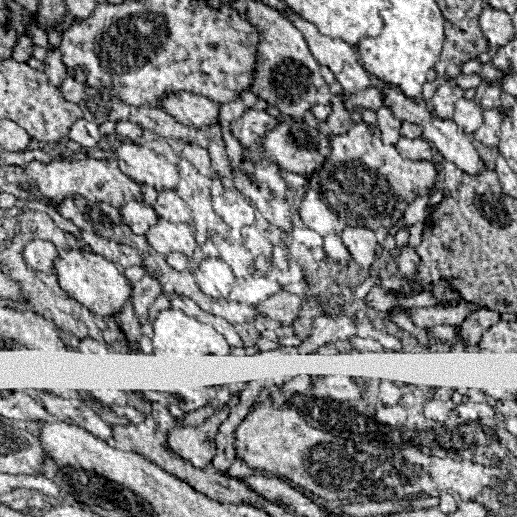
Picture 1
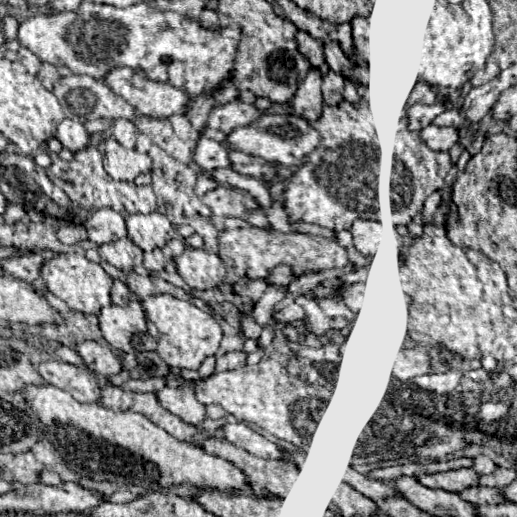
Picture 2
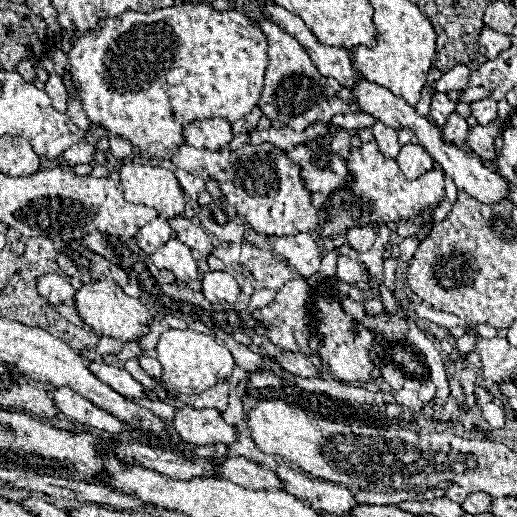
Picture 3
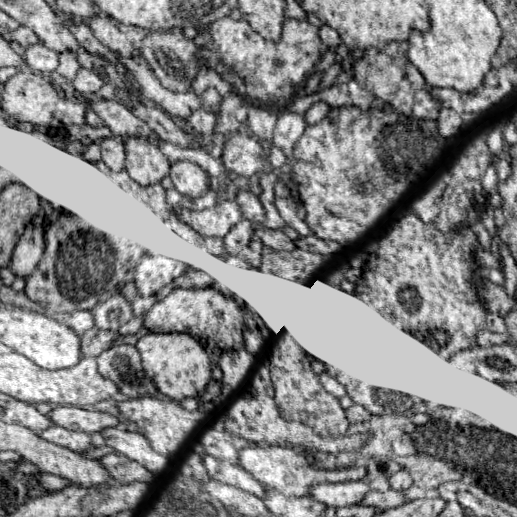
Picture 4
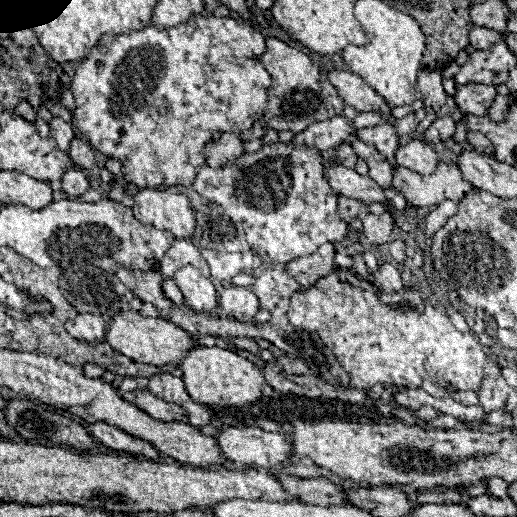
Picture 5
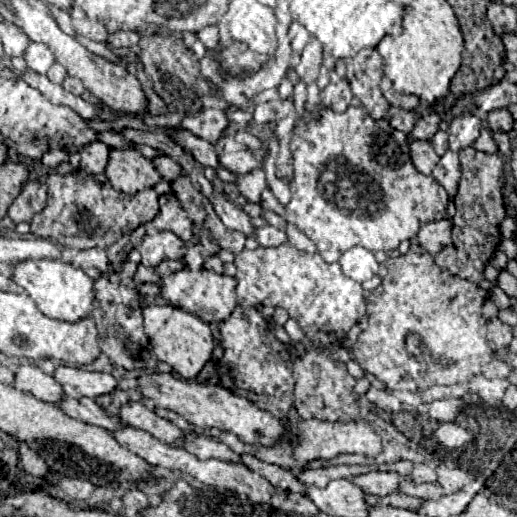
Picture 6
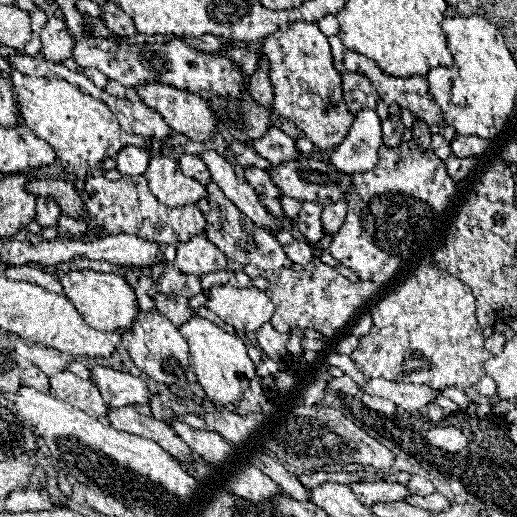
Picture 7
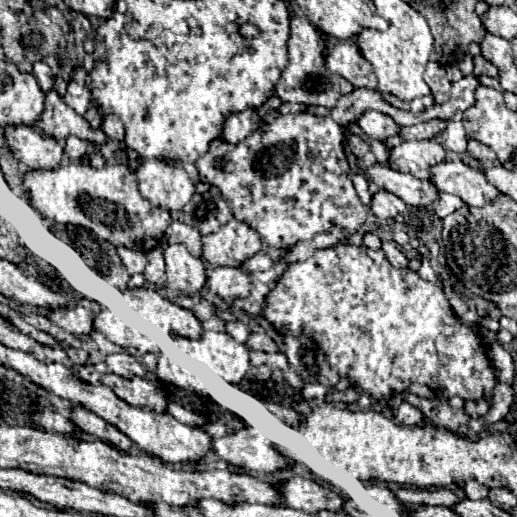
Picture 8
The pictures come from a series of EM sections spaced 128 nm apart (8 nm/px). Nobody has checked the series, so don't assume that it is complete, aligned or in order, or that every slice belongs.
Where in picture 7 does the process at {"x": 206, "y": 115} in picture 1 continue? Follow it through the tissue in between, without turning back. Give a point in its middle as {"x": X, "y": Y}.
{"x": 186, "y": 114}

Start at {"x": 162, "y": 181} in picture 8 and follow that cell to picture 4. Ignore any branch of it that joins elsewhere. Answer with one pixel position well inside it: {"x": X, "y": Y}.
{"x": 145, "y": 162}

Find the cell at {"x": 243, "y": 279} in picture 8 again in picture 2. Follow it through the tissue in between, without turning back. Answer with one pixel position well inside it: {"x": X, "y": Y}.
{"x": 200, "y": 269}

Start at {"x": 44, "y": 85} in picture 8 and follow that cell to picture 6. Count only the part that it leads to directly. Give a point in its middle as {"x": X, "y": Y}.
{"x": 14, "y": 39}

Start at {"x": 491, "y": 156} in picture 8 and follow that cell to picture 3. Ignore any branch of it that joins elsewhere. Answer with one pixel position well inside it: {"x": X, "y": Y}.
{"x": 482, "y": 139}

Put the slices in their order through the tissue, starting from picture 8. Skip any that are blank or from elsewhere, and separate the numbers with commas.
8, 5, 3, 1, 2, 7, 6, 4

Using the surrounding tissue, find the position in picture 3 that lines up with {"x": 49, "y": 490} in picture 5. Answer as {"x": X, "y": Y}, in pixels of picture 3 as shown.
{"x": 16, "y": 457}

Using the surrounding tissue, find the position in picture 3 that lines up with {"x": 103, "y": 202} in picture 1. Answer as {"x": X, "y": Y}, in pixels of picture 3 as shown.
{"x": 104, "y": 225}

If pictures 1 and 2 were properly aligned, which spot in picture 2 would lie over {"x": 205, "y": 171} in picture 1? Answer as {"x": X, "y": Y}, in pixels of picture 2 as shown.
{"x": 182, "y": 165}

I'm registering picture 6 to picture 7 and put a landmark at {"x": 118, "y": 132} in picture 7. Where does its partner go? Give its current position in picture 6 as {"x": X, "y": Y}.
{"x": 77, "y": 129}

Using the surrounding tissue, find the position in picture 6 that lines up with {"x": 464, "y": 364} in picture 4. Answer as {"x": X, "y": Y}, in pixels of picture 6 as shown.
{"x": 470, "y": 392}

